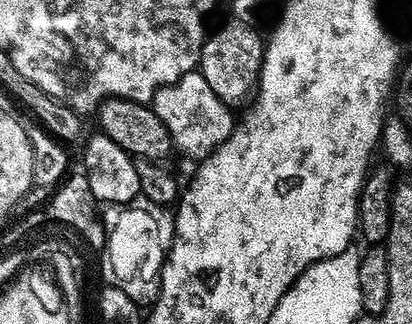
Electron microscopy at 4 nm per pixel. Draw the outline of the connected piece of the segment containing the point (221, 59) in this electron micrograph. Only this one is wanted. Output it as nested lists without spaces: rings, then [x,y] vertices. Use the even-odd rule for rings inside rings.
[[[229,18],[229,23],[224,23],[220,28],[213,30],[211,34],[204,40],[204,50],[200,52],[200,62],[198,70],[202,77],[206,77],[206,85],[210,85],[210,89],[214,89],[214,93],[220,98],[229,109],[243,108],[249,102],[250,96],[255,92],[256,84],[260,82],[260,70],[262,69],[262,61],[264,60],[265,36],[259,35],[252,28],[251,22]]]

